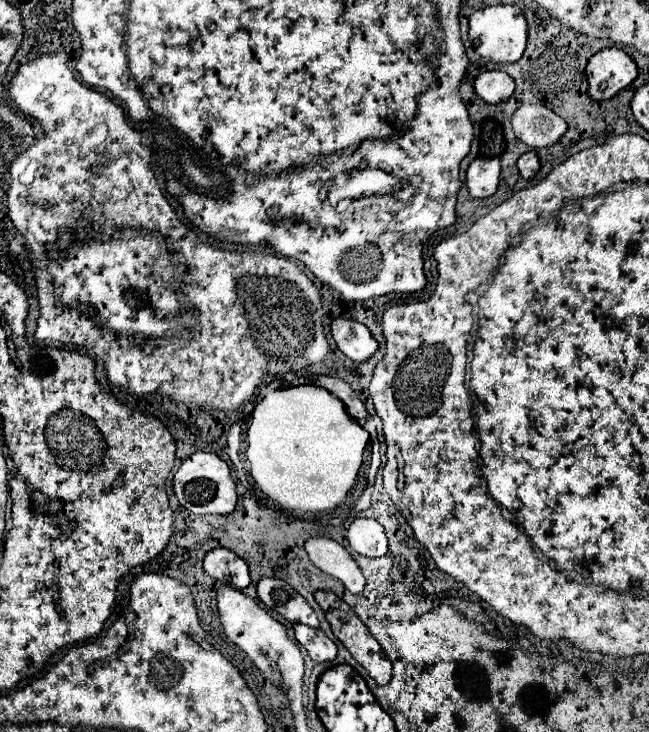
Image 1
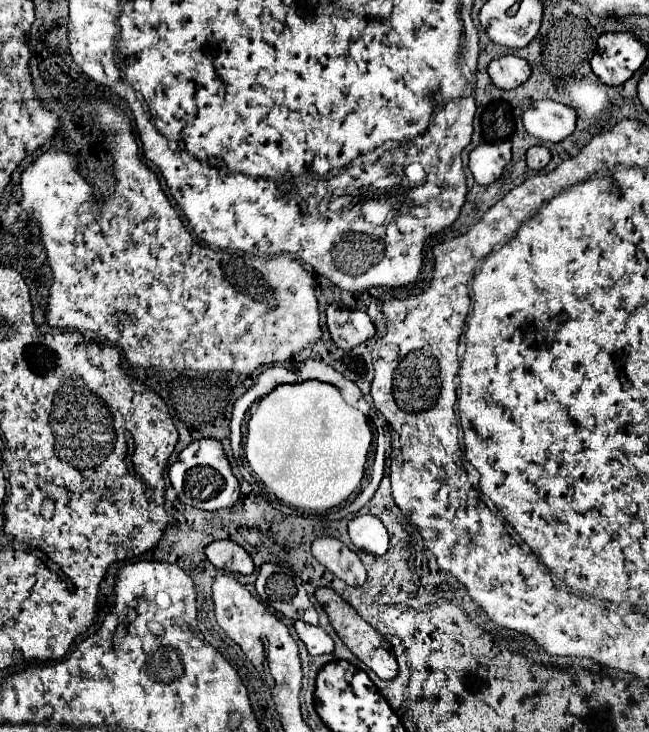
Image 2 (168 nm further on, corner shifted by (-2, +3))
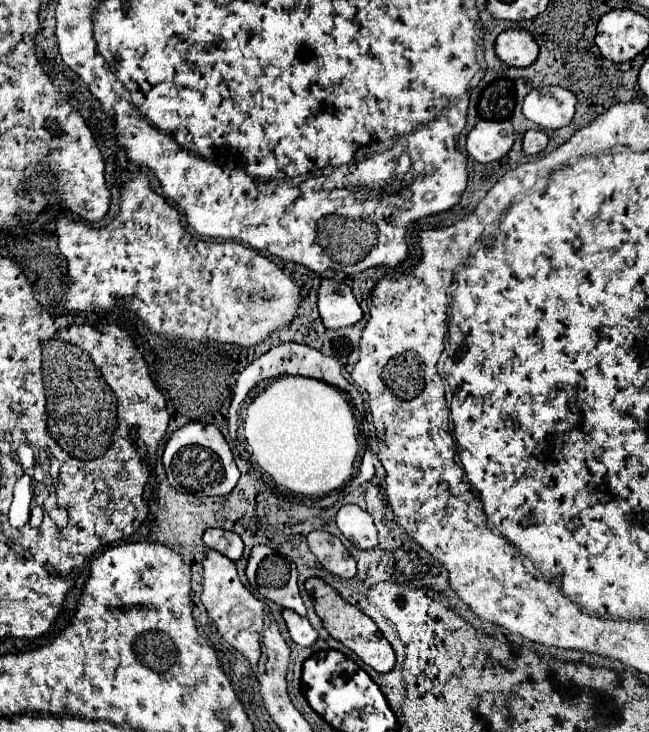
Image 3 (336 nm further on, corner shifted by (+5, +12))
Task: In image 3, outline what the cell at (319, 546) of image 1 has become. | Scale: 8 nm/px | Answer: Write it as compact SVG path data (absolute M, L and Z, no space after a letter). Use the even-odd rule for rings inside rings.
M322 530L310 532L308 546L326 570L330 570L340 578L354 578L356 562L338 536L332 536L330 532L322 532Z

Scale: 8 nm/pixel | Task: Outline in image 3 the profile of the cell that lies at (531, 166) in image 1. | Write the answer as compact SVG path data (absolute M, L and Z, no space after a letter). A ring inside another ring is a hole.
M528 130L524 134L524 152L526 154L540 154L548 146L548 136L544 130Z

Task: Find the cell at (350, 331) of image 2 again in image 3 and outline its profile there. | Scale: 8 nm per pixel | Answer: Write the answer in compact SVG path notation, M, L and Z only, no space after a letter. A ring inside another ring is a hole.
M324 278L318 288L318 310L326 328L352 326L362 318L362 310L350 286Z

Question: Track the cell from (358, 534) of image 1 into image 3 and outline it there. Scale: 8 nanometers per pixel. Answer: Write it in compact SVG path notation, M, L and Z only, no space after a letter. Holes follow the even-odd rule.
M346 504L336 514L336 524L340 532L356 546L356 548L374 548L378 544L378 534L372 516L354 504Z

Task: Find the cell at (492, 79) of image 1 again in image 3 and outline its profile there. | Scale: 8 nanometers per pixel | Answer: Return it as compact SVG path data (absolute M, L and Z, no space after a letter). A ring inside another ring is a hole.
M510 28L496 40L496 54L510 66L530 66L538 58L538 44L530 32Z

